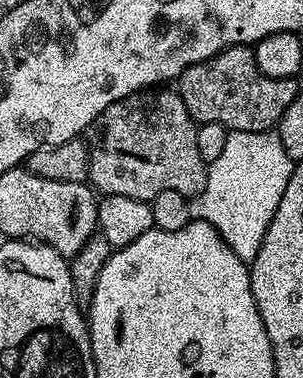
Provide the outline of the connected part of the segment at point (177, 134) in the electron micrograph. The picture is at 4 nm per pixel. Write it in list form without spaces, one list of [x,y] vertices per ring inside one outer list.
[[[172,89],[138,91],[135,95],[114,101],[114,105],[107,107],[100,116],[91,132],[92,143],[90,139],[88,147],[88,179],[101,196],[134,197],[143,203],[151,203],[158,193],[166,193],[166,189],[174,189],[174,193],[189,197],[202,193],[208,164],[202,153],[198,153],[198,124],[190,117],[180,94],[168,90]]]

